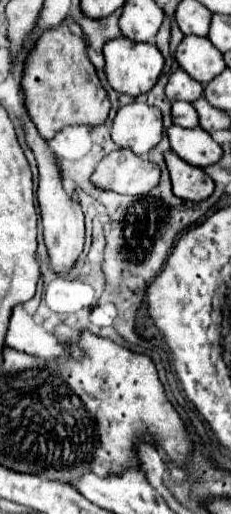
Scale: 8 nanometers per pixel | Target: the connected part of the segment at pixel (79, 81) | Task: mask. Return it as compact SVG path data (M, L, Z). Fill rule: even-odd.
M66 20L38 38L22 76L22 90L28 114L46 140L54 138L60 128L70 124L100 124L110 110L106 90L100 86L96 70L88 58L88 46L82 36L72 34Z

